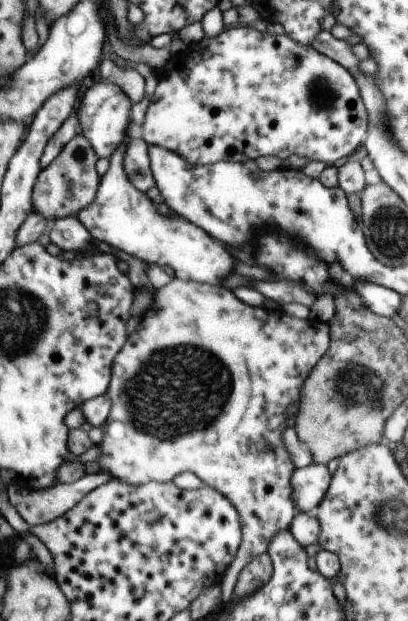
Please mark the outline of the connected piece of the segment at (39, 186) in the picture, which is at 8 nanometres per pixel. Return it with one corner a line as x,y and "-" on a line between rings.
77,134
47,164
36,178
32,187
32,211
49,220
72,217
80,209
94,201
100,176
96,172
98,158
85,136

